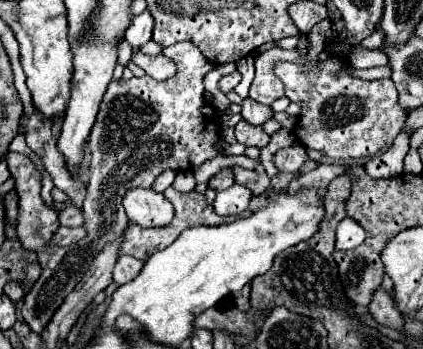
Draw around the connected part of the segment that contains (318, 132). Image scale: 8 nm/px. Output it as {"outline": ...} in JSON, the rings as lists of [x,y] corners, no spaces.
{"outline":[[[299,39],[299,61],[275,65],[275,75],[285,85],[285,97],[301,103],[303,109],[293,129],[295,139],[307,147],[321,151],[331,159],[363,159],[375,155],[381,147],[393,145],[397,133],[405,127],[407,113],[397,103],[397,89],[391,79],[365,81],[347,73],[347,59],[327,55],[307,69],[309,39]]]}

